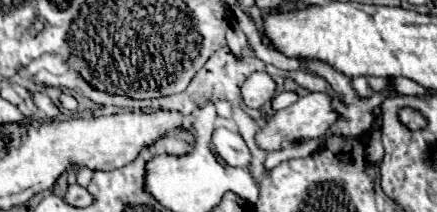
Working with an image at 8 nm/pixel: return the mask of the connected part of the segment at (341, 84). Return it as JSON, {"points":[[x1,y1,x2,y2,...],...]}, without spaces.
{"points":[[305,61,305,67,315,71,317,75,325,77,331,87,341,95,341,101,345,107,339,109,341,119,325,133,325,135,345,135,345,137,363,137,371,129,371,117,373,109,381,105,381,101,389,95,395,95,391,91,383,93,373,93,371,97,359,97,351,85,351,79,345,77,343,73,335,71,327,63,321,61]]}

